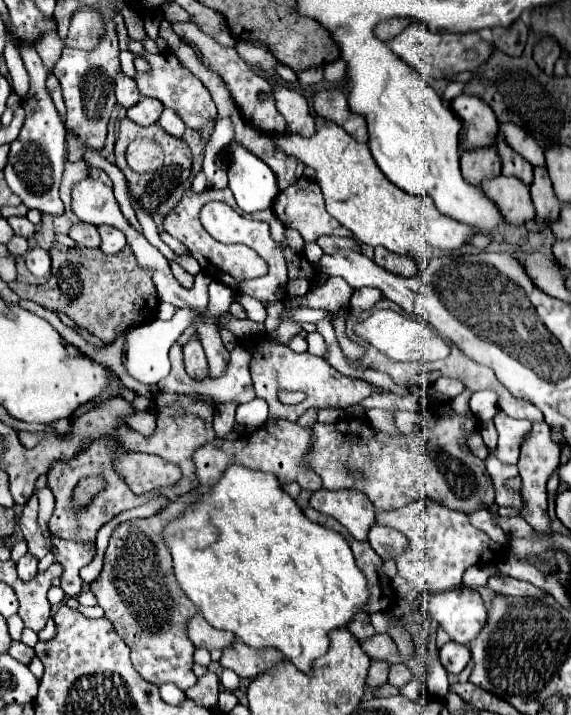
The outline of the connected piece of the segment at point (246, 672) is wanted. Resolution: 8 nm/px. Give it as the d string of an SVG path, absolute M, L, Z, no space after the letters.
M244 642L230 646L220 658L220 666L234 670L240 678L256 678L280 662L284 662L284 656L278 650L252 650Z

